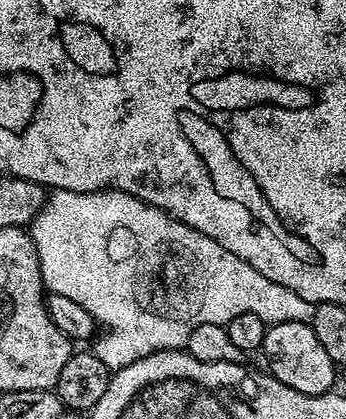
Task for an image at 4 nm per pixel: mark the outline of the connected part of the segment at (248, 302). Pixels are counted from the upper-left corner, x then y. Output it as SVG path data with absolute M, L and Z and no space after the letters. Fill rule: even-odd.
M111 189L106 191L53 190L36 220L30 224L30 234L40 258L45 288L53 295L70 297L70 301L78 301L78 305L82 305L82 309L86 309L86 313L90 313L90 317L94 317L101 328L108 327L108 332L104 336L101 334L95 340L97 343L94 343L94 350L96 356L102 361L102 365L106 365L109 372L112 373L121 371L126 365L134 365L134 361L147 355L183 348L188 342L190 333L194 333L194 329L198 329L198 325L210 325L211 323L226 325L234 317L238 317L238 313L254 313L256 316L262 317L262 321L269 325L282 321L306 323L312 317L314 304L306 301L306 297L298 297L298 293L294 293L294 289L286 289L286 285L278 285L274 281L270 281L270 277L262 277L262 273L258 273L258 269L254 269L254 265L246 265L246 261L242 261L242 257L234 257L234 253L230 253L230 249L222 249L222 245L218 245L218 241L206 237L206 233L178 221L174 216L166 214L165 211L154 205L142 202L141 199L130 193Z

